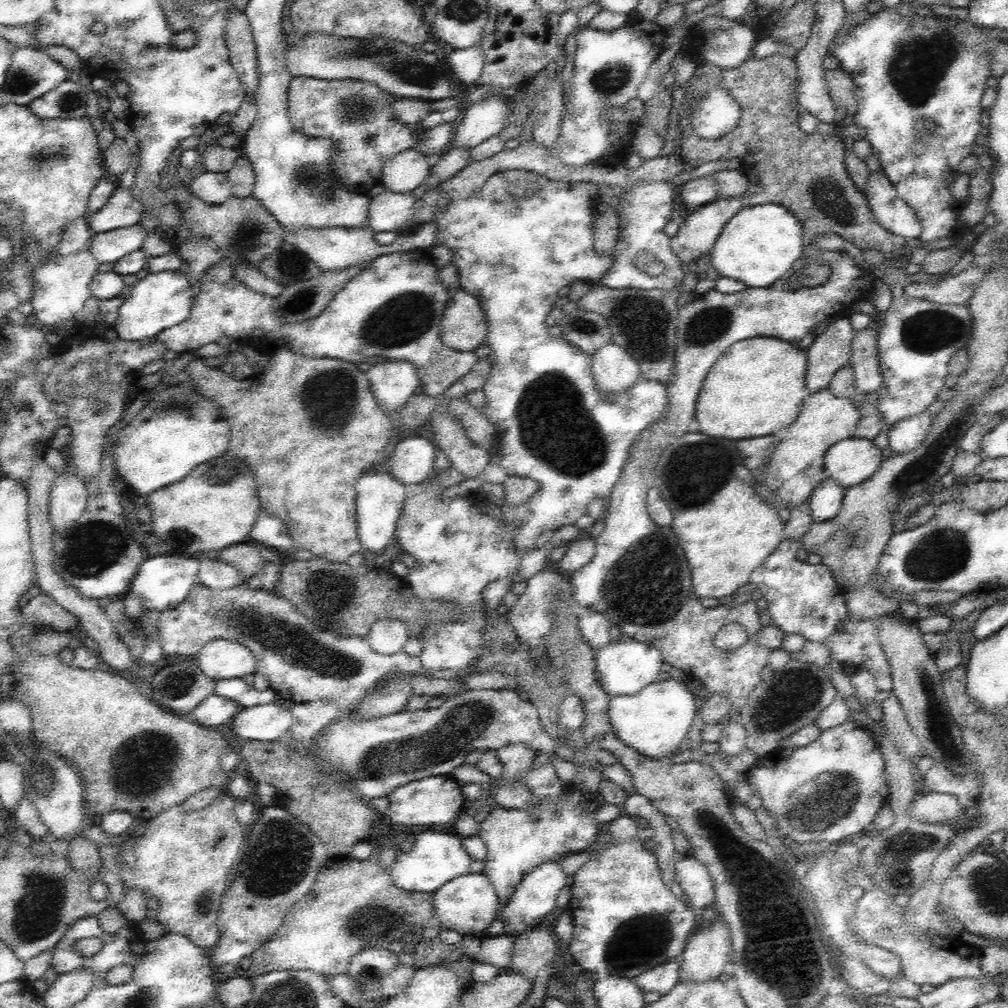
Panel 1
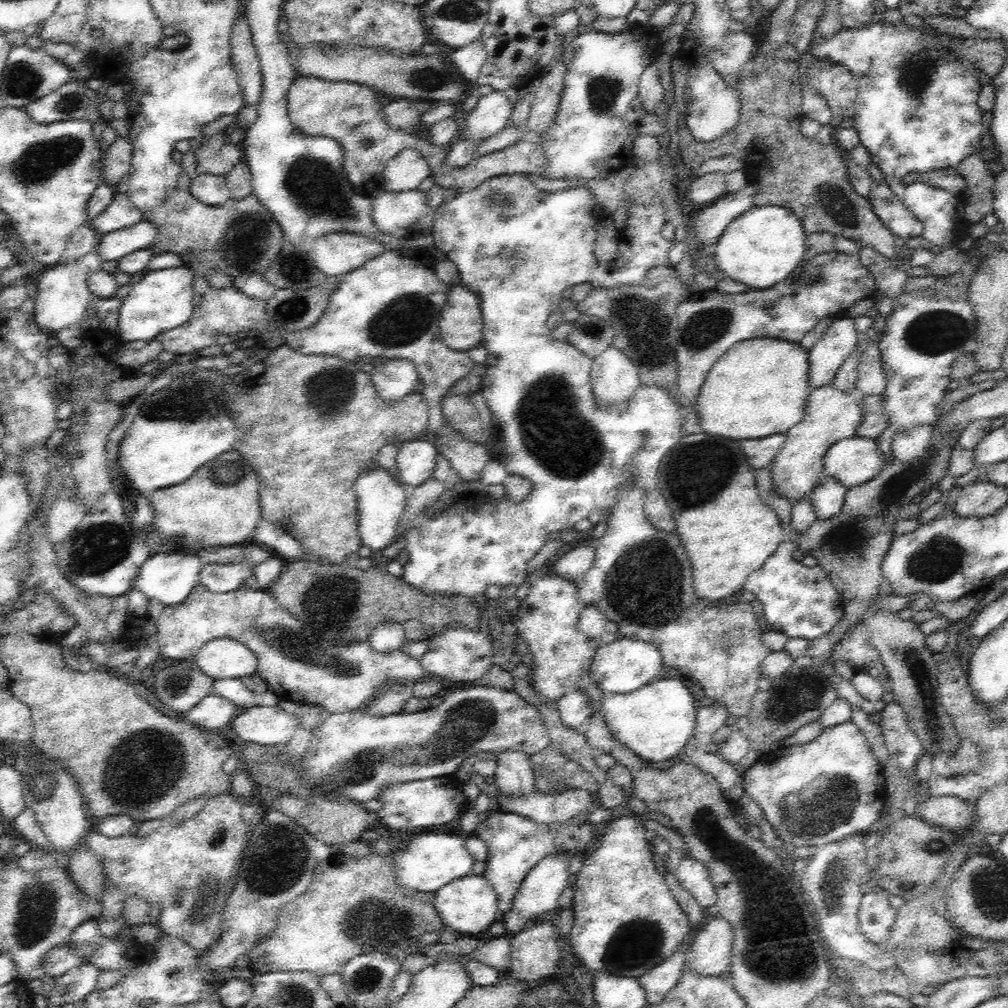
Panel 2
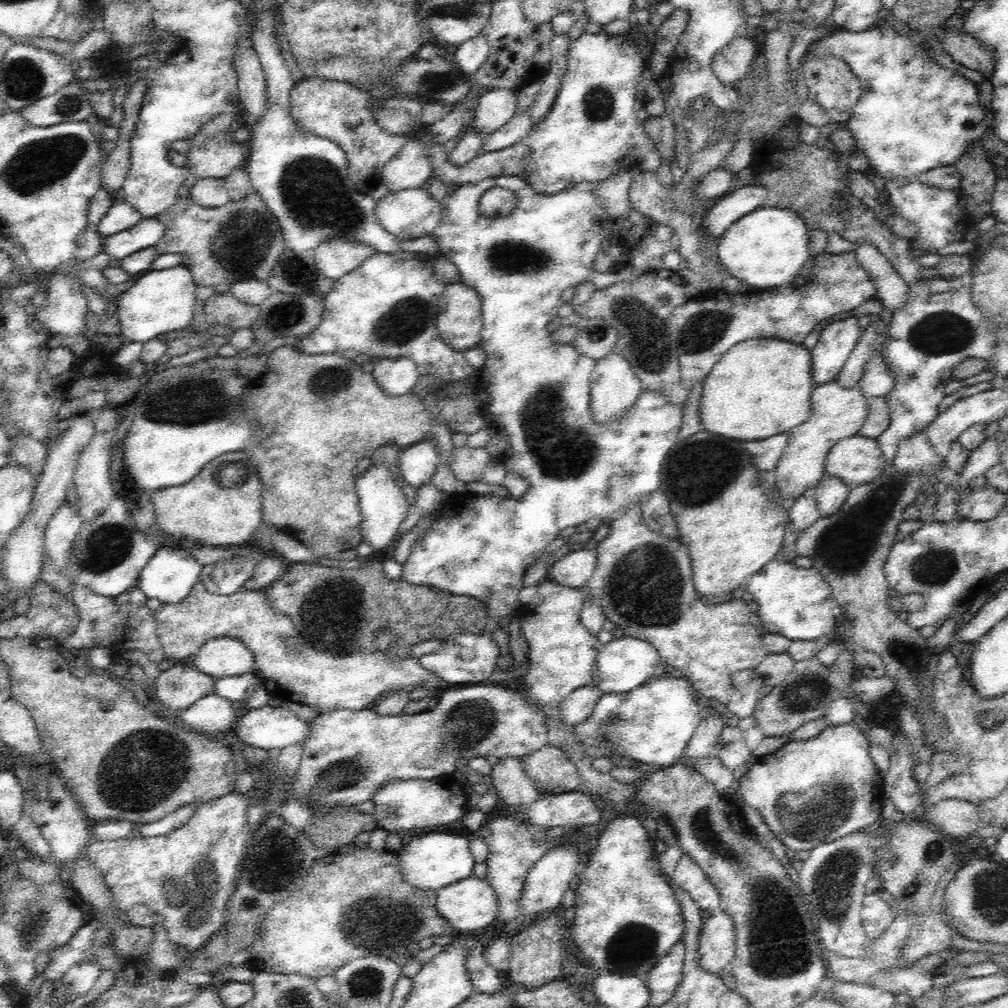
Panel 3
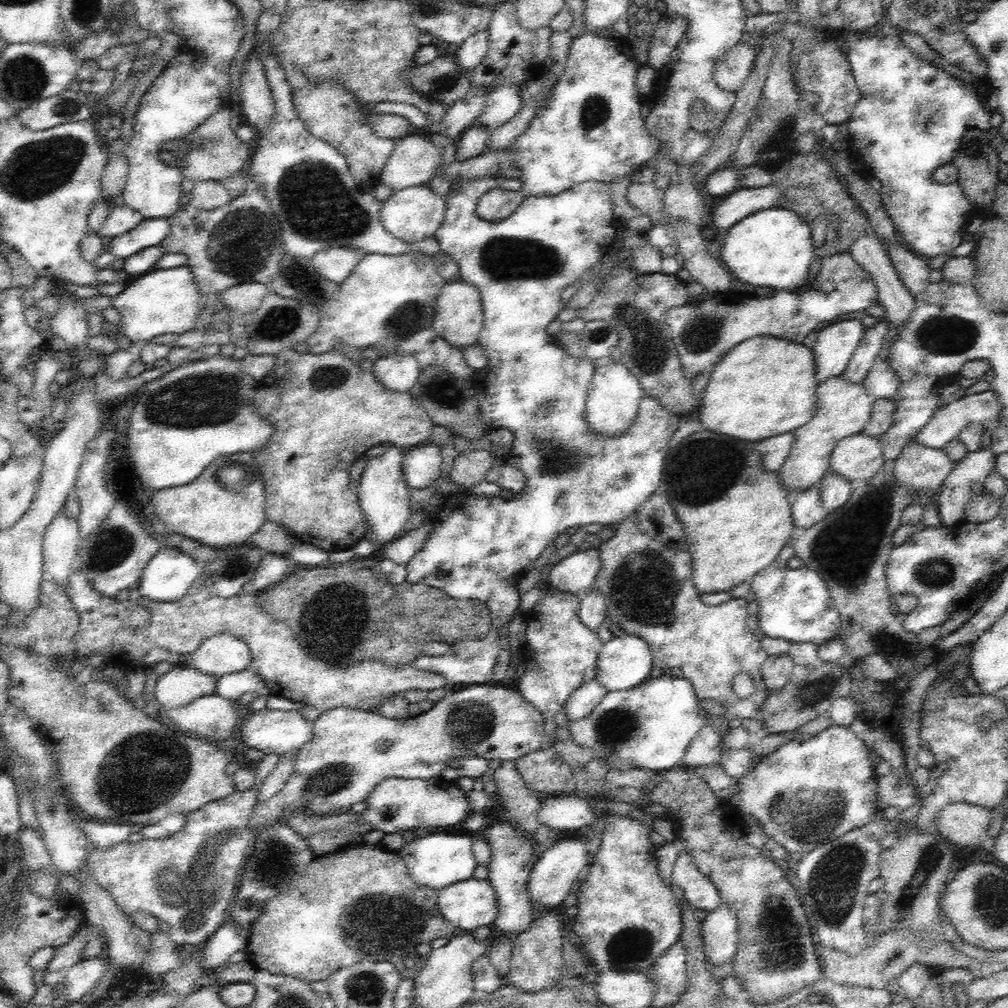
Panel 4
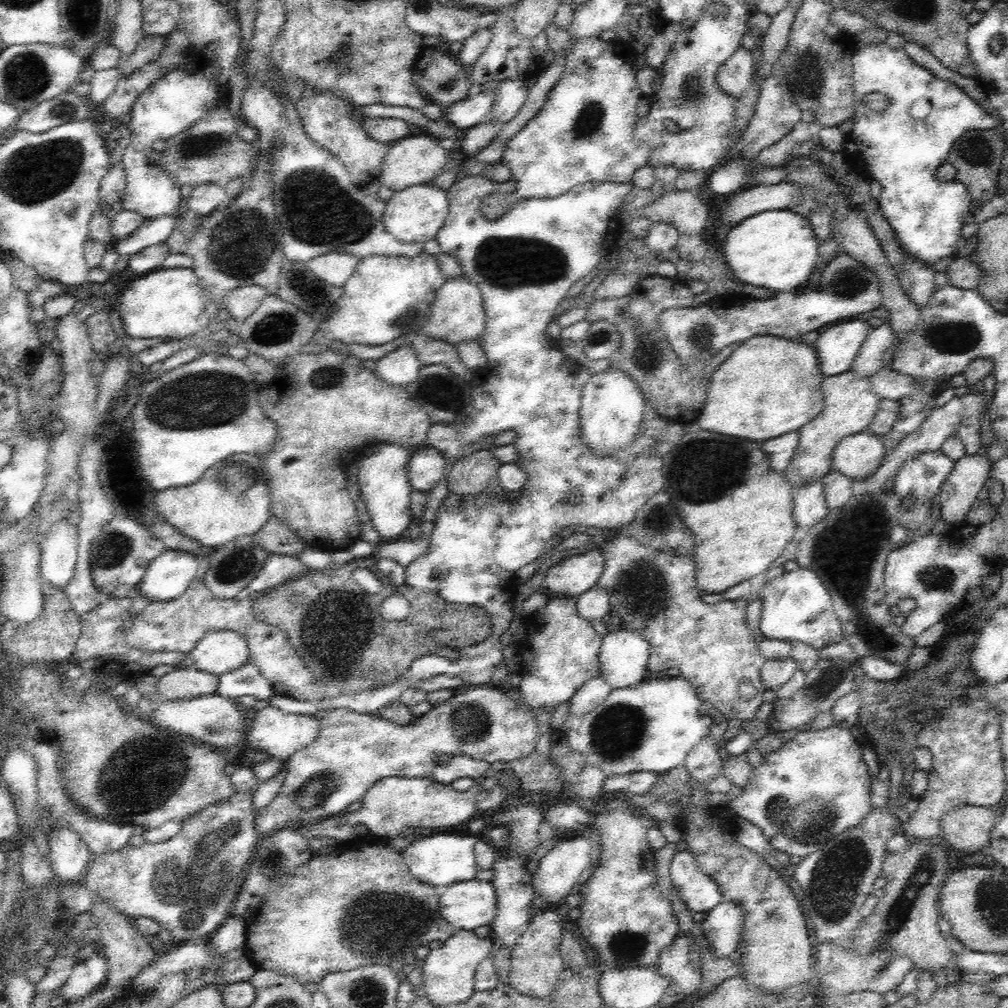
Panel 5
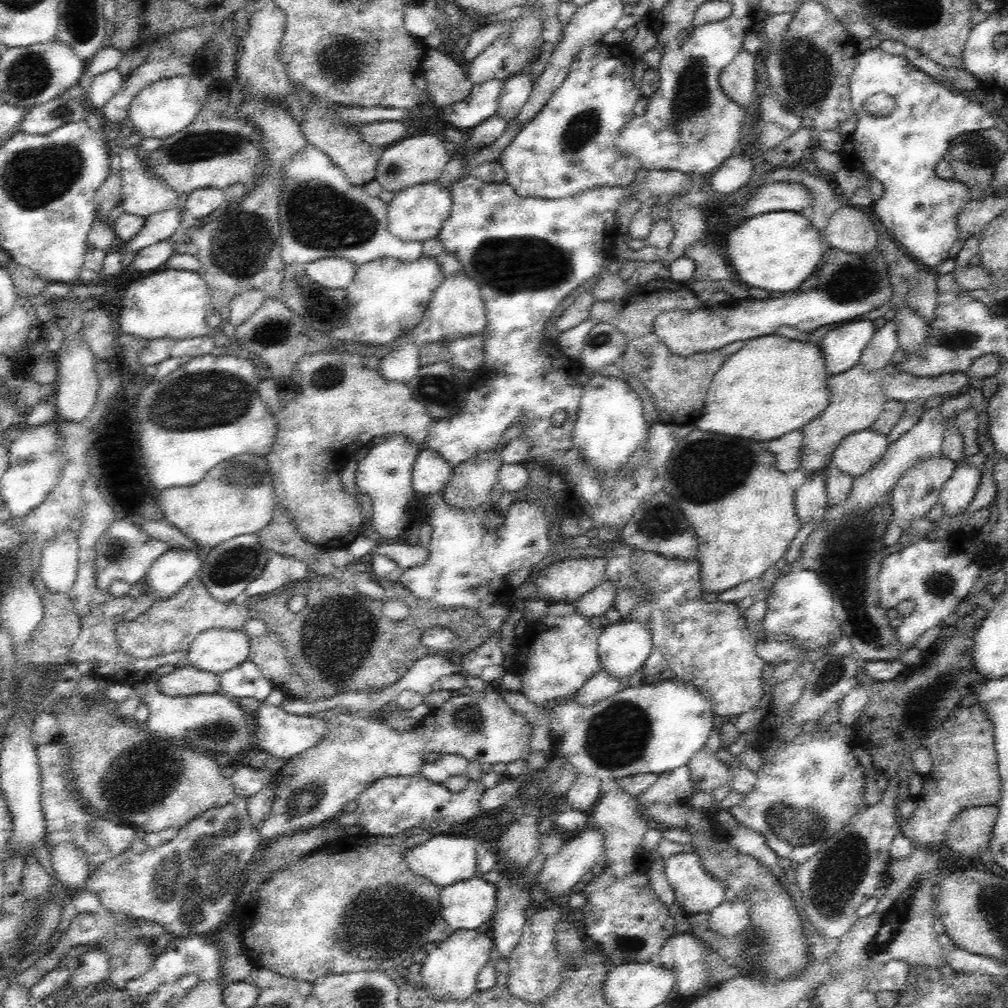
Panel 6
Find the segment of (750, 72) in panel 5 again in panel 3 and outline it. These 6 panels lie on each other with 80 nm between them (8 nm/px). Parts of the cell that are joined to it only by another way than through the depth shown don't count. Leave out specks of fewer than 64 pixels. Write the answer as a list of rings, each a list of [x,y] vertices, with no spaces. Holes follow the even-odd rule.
[[[736,36],[712,58],[712,70],[722,85],[734,87],[757,57],[760,52],[756,44],[748,38]]]

